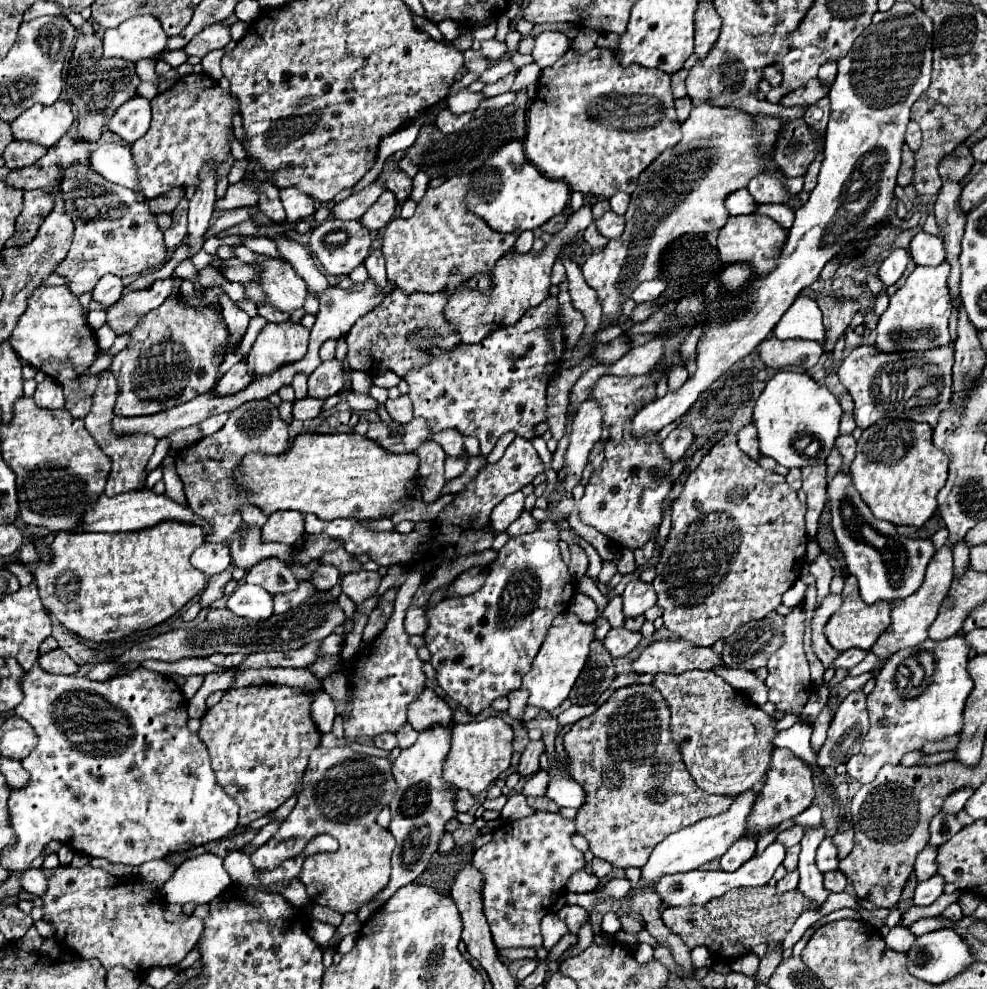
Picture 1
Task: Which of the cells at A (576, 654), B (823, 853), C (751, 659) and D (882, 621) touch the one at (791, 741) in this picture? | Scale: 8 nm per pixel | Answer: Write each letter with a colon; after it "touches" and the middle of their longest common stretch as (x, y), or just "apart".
A: apart
B: apart
C: apart
D: apart

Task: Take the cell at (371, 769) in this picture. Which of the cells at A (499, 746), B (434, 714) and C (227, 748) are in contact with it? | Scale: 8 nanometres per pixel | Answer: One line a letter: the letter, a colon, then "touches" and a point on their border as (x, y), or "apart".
A: apart
B: apart
C: touches (306, 767)

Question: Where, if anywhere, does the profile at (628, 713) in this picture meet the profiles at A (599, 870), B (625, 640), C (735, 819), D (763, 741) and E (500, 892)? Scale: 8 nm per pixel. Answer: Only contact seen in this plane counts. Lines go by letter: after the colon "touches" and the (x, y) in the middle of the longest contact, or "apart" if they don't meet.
A: touches (605, 860)
B: apart
C: touches (687, 827)
D: touches (680, 750)
E: touches (575, 825)

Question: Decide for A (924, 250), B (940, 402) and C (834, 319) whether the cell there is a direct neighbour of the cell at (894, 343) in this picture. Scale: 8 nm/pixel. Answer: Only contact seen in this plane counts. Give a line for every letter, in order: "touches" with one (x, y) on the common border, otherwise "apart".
A: touches (931, 265)
B: touches (908, 352)
C: apart

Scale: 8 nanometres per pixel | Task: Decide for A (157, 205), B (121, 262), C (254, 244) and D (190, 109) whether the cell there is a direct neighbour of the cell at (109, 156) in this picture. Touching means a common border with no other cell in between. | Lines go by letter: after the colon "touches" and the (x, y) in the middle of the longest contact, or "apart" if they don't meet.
A: apart
B: touches (112, 182)
C: apart
D: touches (134, 163)

